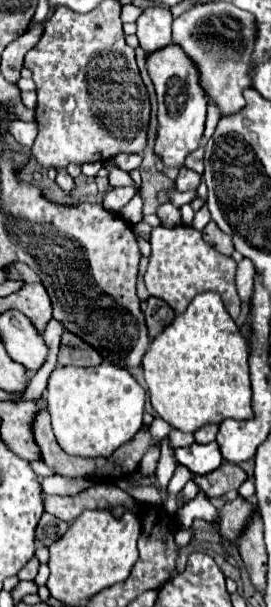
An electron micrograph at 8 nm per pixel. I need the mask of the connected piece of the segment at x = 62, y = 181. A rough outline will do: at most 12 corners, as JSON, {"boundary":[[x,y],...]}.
{"boundary":[[58,170],[56,184],[70,194],[76,184],[64,170]]}

